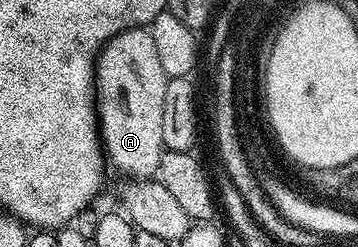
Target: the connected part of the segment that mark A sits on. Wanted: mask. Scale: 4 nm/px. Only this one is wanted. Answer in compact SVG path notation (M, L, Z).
M148 27L128 28L115 34L97 53L95 61L95 103L97 127L101 147L108 167L125 176L134 176L137 182L156 177L161 153L166 151L163 142L163 98L167 98L167 82L159 53L155 50L155 38L151 38Z

